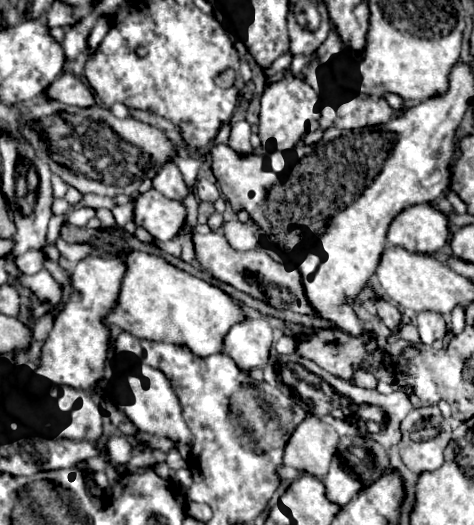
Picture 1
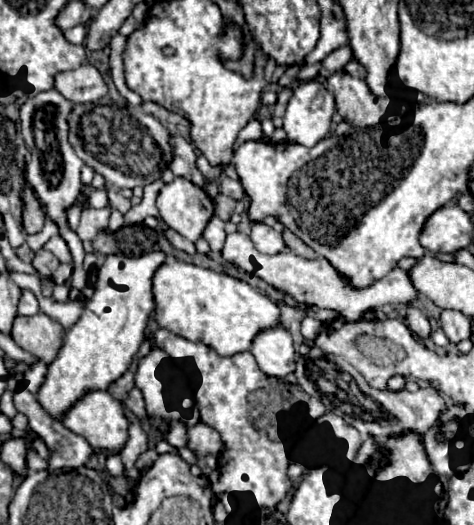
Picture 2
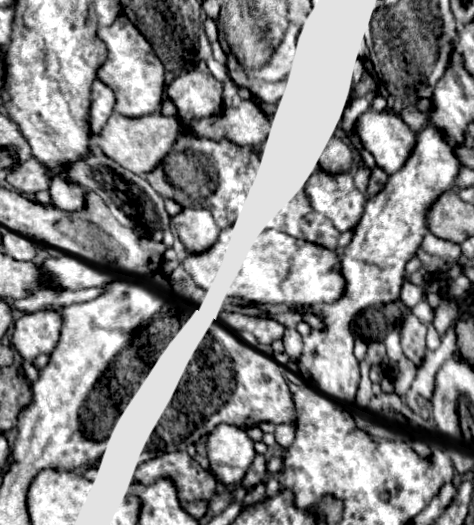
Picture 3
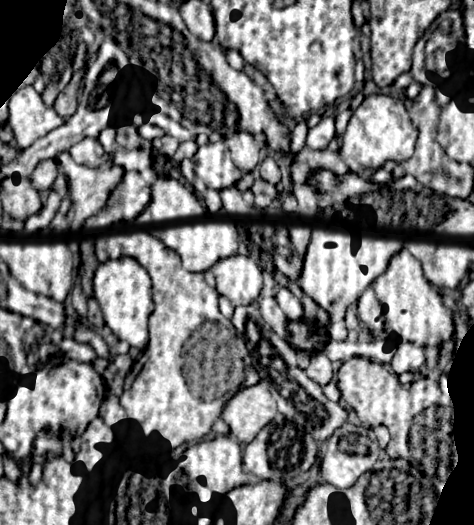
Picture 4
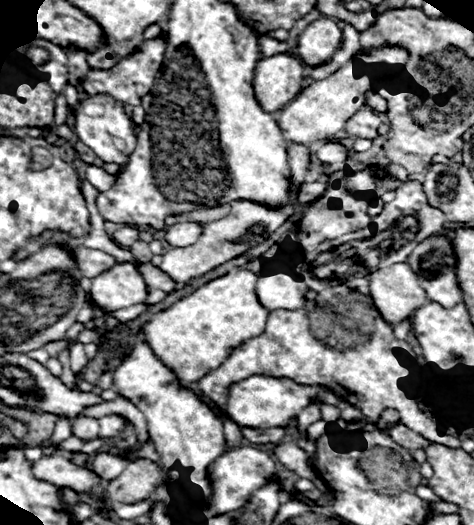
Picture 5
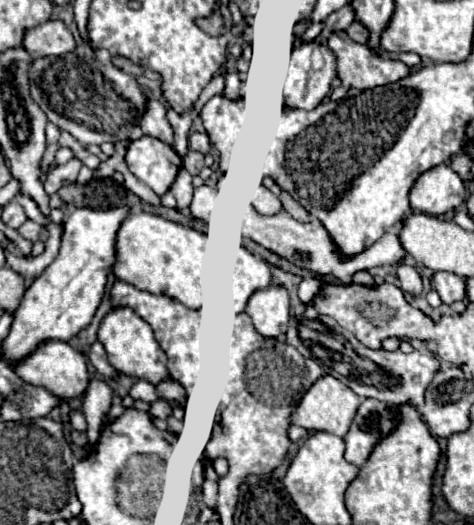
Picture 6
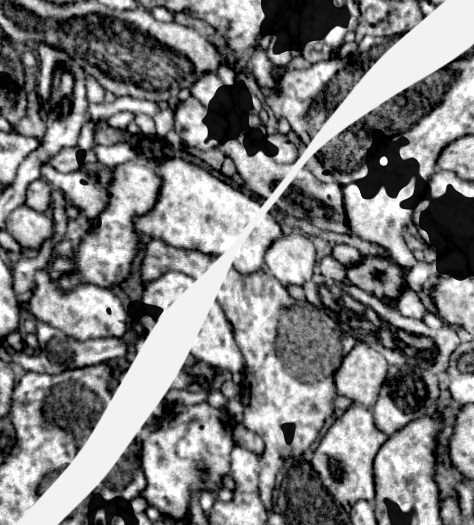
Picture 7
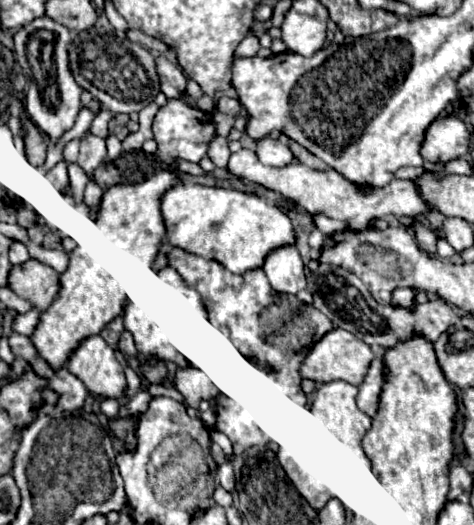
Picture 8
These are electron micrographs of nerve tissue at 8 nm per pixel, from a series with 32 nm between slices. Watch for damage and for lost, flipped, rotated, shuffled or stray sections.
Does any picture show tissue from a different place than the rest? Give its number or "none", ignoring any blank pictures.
none

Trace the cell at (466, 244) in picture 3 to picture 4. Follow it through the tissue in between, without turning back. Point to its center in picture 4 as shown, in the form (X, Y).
(45, 174)

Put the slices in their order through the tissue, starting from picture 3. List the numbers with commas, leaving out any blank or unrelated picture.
3, 8, 2, 6, 5, 1, 7, 4

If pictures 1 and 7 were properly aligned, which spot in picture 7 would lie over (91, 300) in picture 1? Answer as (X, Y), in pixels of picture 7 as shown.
(127, 206)

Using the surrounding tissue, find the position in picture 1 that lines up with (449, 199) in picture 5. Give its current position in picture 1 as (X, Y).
(416, 439)

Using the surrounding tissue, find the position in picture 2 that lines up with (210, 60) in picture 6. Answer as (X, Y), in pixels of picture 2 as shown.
(244, 107)

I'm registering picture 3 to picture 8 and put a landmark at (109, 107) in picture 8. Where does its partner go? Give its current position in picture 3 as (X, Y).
(401, 397)

